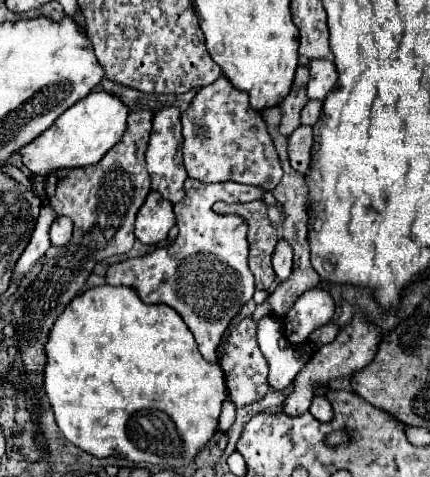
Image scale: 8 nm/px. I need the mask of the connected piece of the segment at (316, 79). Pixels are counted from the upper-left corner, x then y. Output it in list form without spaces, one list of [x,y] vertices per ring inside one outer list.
[[[310,60],[310,82],[308,82],[308,98],[324,100],[326,94],[336,86],[338,72],[332,60]]]

